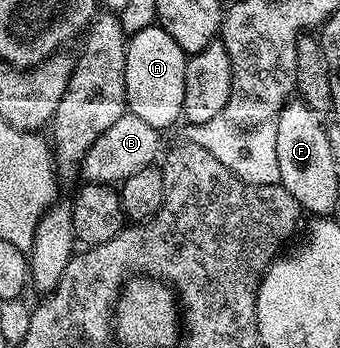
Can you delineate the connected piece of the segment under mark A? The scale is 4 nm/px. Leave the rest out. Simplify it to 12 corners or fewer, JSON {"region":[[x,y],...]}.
{"region":[[160,24],[128,37],[128,113],[167,131],[189,54]]}

